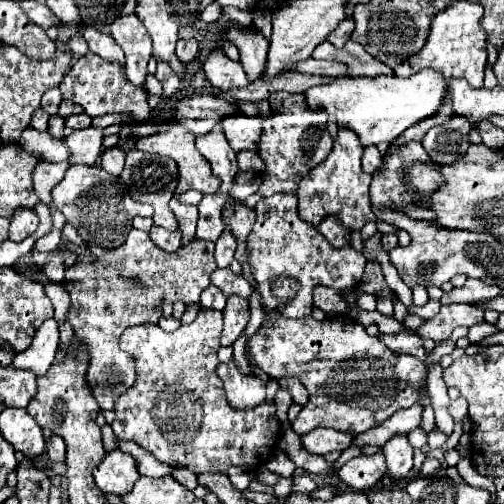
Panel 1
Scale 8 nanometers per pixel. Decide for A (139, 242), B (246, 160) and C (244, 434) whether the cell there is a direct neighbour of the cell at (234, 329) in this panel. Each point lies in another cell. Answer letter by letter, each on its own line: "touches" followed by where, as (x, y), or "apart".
A: apart
B: apart
C: touches (222, 329)

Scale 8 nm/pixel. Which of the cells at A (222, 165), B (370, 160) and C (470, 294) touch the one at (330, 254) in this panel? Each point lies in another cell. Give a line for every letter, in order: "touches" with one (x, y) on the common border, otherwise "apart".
A: apart
B: apart
C: apart

